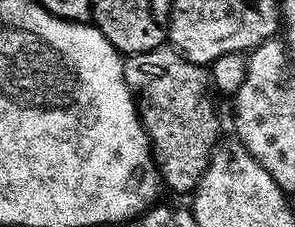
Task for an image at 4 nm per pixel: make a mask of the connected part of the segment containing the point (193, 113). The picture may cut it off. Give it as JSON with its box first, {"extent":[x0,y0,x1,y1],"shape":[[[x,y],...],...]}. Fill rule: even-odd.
{"extent":[124,45,222,196],"shape":[[[165,45],[127,56],[124,79],[138,100],[140,123],[152,143],[152,157],[160,168],[163,186],[185,196],[195,192],[217,143],[222,139],[209,72],[201,64],[189,61],[175,47]]]}

